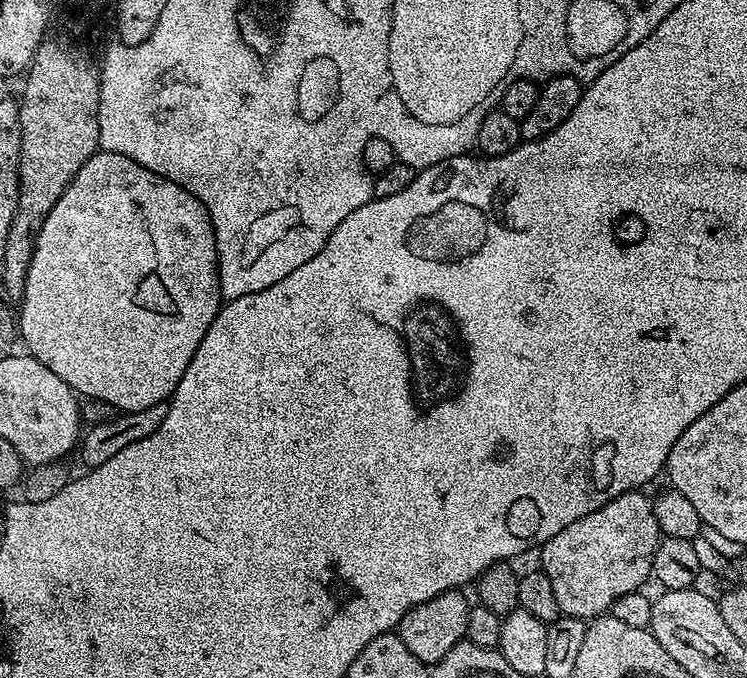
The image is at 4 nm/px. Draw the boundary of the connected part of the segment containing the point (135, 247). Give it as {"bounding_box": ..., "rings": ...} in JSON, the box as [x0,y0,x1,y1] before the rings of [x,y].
{"bounding_box":[18,150,222,412],"rings":[[[103,150],[96,151],[82,166],[82,170],[78,170],[78,174],[74,174],[74,178],[70,182],[70,186],[66,186],[62,198],[58,198],[58,202],[54,202],[54,206],[46,214],[46,218],[38,230],[34,254],[30,258],[30,270],[26,274],[24,294],[19,301],[18,307],[20,307],[20,312],[18,310],[18,336],[22,342],[24,339],[24,344],[28,347],[25,348],[27,355],[33,356],[38,362],[42,362],[42,366],[54,370],[54,374],[58,374],[58,378],[62,378],[62,382],[66,382],[66,386],[70,386],[73,392],[79,394],[81,397],[89,396],[92,400],[101,400],[102,403],[116,408],[112,410],[119,410],[120,412],[146,410],[146,406],[165,403],[171,397],[173,390],[178,386],[182,374],[186,374],[186,366],[190,366],[190,362],[194,358],[198,346],[202,346],[202,338],[206,338],[206,330],[210,330],[210,322],[214,322],[214,318],[220,313],[222,307],[222,297],[220,295],[220,263],[218,262],[218,254],[216,253],[216,239],[214,238],[214,230],[208,217],[208,211],[204,208],[204,203],[198,198],[194,198],[194,194],[190,194],[182,186],[178,186],[174,182],[170,182],[166,178],[162,178],[158,174],[146,170],[146,166],[134,162],[134,158],[126,158],[126,154],[114,154],[113,152],[105,152]]]}

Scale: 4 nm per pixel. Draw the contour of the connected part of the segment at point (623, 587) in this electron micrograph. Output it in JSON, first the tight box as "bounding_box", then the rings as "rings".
{"bounding_box":[539,491,662,622],"rings":[[[643,491],[627,492],[618,498],[608,500],[594,514],[586,514],[586,518],[578,518],[578,522],[570,522],[566,530],[558,530],[554,538],[539,545],[539,569],[550,578],[551,589],[561,613],[576,616],[585,622],[603,616],[611,609],[612,604],[622,594],[641,591],[644,583],[652,576],[652,563],[656,547],[660,545],[662,533],[658,526],[658,518],[654,518],[652,500],[644,497]]]}

